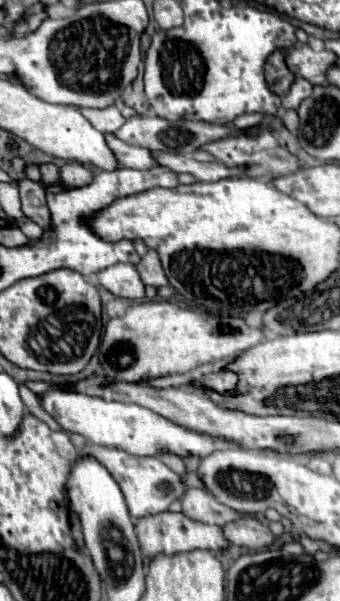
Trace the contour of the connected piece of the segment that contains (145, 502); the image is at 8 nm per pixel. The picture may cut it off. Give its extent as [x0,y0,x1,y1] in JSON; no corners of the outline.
[80,446,186,518]

